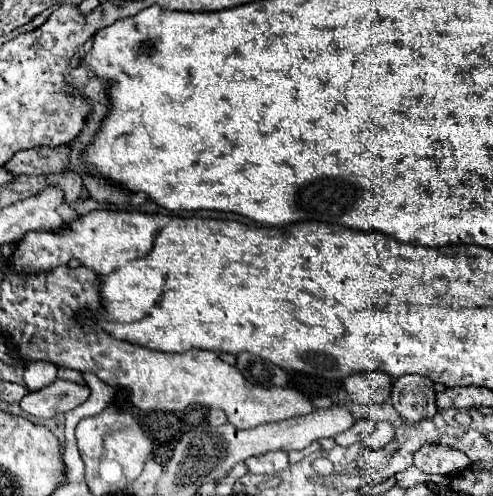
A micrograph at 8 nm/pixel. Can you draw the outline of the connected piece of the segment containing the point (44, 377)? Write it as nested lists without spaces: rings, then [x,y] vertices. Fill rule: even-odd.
[[[32,362],[24,368],[24,382],[28,390],[40,390],[56,380],[58,366],[52,362]]]

